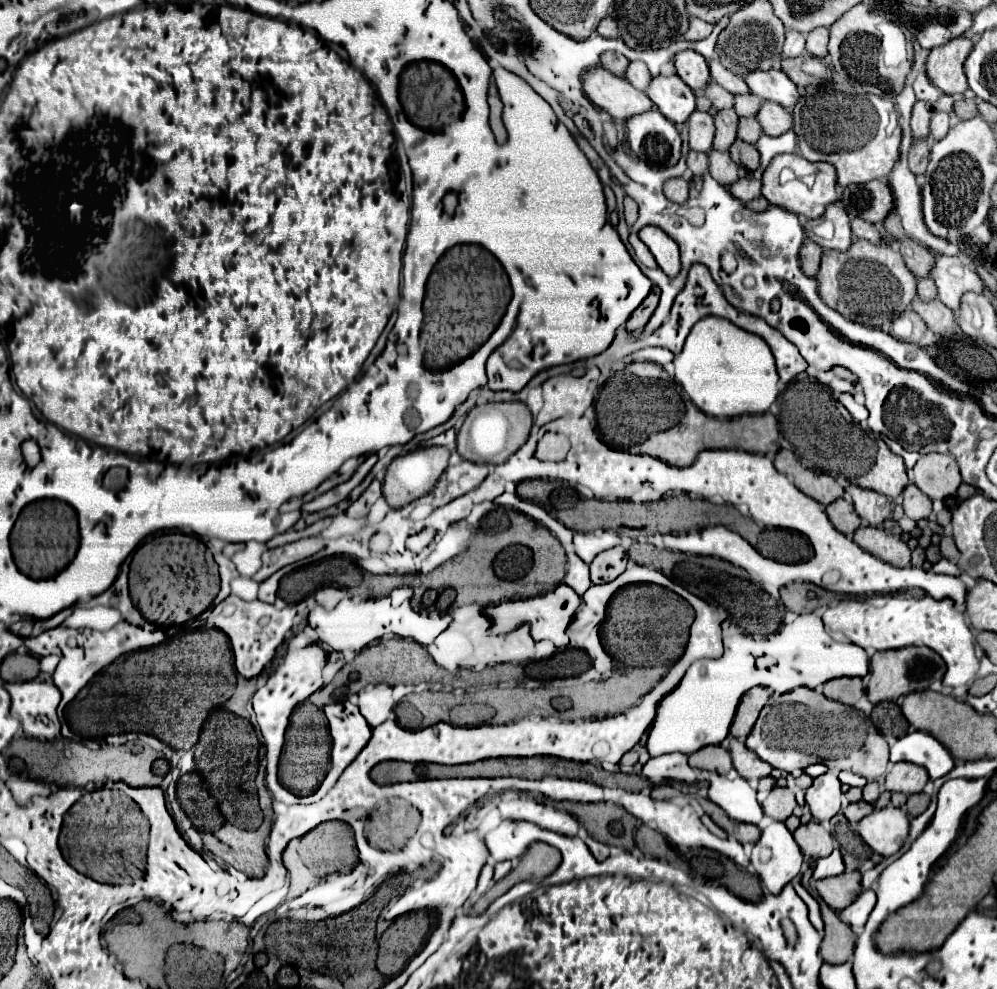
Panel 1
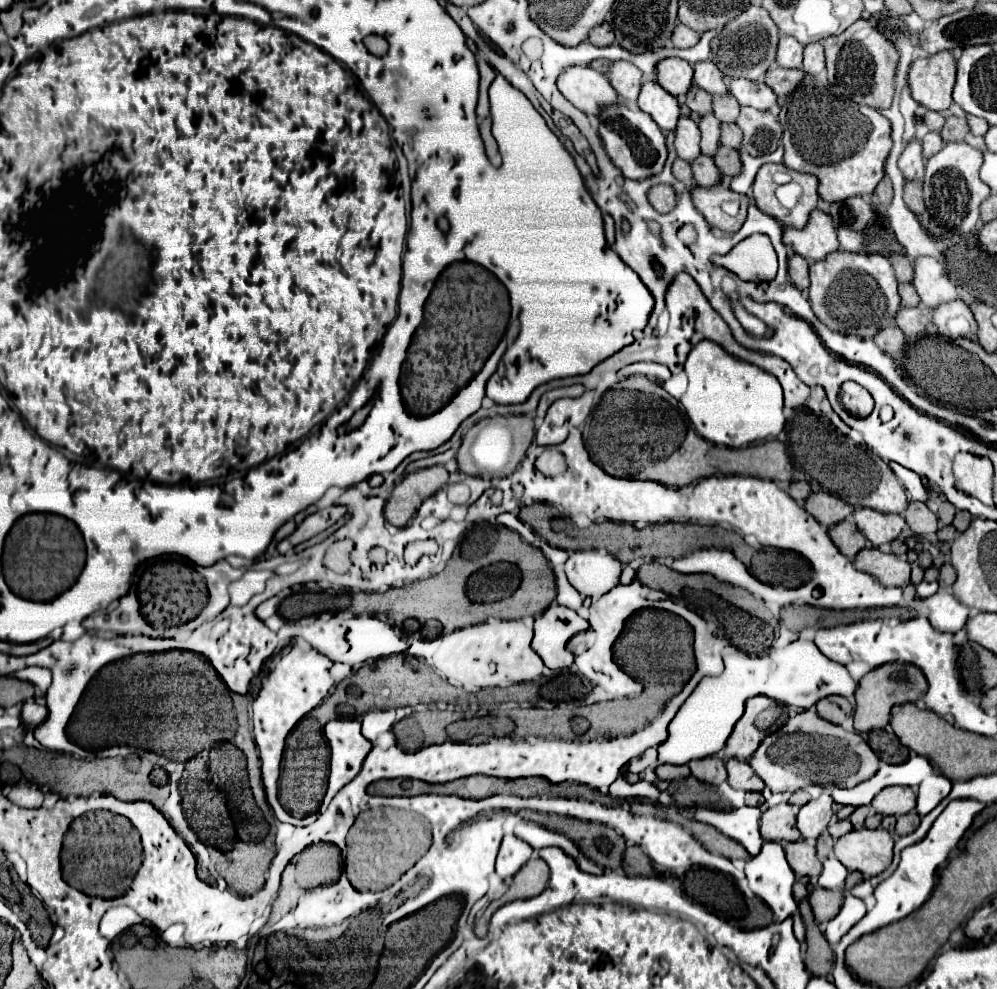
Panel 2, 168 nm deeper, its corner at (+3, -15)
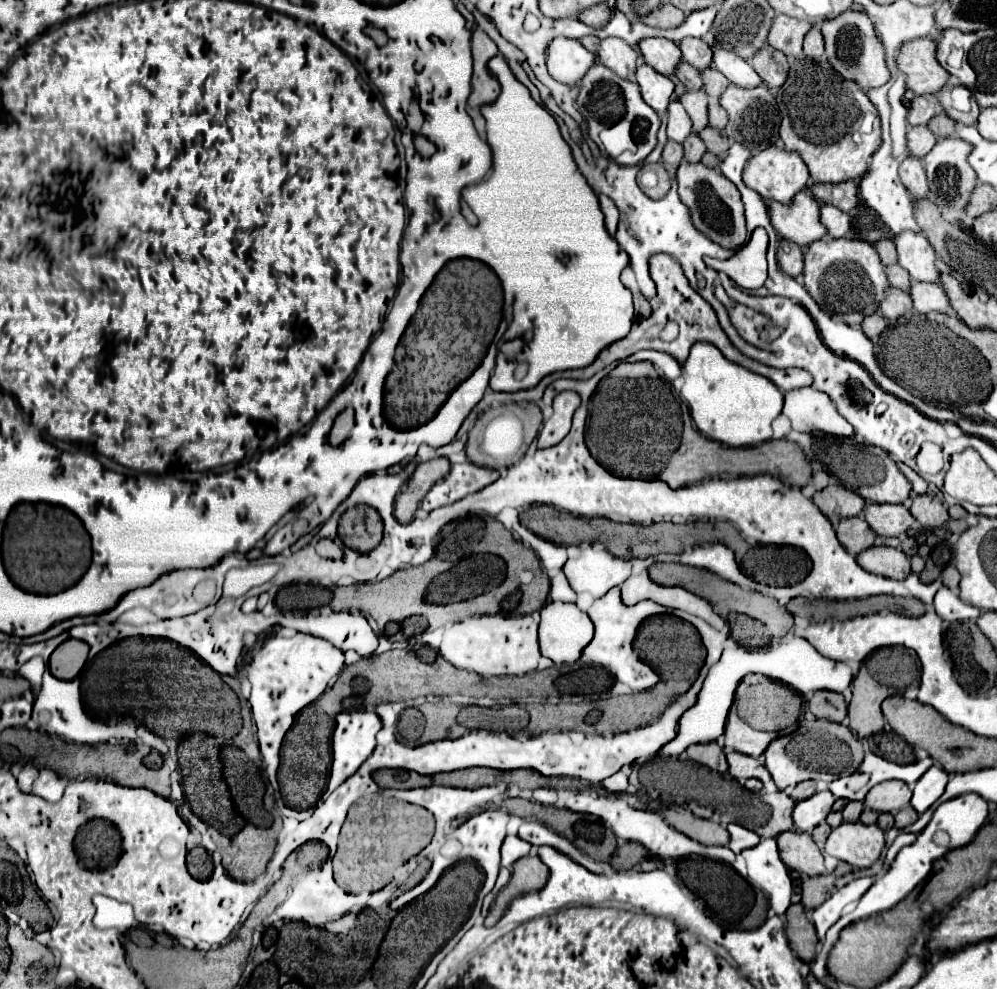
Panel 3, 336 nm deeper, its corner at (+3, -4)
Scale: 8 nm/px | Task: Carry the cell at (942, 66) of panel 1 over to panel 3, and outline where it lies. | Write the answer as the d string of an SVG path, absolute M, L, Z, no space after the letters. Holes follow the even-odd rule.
M933 39L907 41L897 55L897 67L907 75L907 89L917 95L939 93L951 75L937 61L937 43Z

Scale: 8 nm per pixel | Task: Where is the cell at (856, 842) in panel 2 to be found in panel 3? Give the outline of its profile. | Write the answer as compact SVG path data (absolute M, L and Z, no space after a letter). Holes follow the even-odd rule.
M841 823L827 839L825 851L857 867L871 867L885 847L885 835L879 825Z

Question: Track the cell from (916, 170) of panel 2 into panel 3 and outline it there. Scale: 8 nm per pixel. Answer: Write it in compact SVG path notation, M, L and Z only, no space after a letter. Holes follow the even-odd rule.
M907 155L899 165L899 175L903 185L913 197L927 197L927 179L923 161L915 155Z

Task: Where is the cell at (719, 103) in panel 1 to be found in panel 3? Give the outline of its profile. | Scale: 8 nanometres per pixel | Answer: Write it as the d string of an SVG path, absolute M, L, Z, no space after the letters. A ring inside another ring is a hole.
M681 61L681 63L679 63L679 67L677 67L675 75L677 75L677 77L679 77L679 81L685 85L685 89L687 89L687 91L703 89L703 77L701 77L701 73L699 73L695 67L691 67L689 63L685 63L685 61Z

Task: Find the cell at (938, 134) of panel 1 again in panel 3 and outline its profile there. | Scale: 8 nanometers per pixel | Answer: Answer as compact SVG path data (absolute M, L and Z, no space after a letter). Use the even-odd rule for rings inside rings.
M919 125L919 127L911 127L907 133L907 147L909 153L915 157L925 157L929 153L929 149L937 143L937 137L931 133L931 129L927 125Z

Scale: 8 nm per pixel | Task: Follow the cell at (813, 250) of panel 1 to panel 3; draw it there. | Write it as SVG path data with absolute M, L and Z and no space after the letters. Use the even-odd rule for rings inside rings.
M781 239L779 249L777 249L777 261L779 261L779 267L787 275L797 277L803 271L803 249L799 245L795 245L793 241Z

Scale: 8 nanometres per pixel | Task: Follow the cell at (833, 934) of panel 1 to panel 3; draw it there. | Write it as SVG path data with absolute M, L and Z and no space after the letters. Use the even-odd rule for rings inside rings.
M801 903L791 905L787 911L787 929L789 929L789 941L791 949L805 961L811 963L815 959L815 945L819 943L815 925L807 917Z

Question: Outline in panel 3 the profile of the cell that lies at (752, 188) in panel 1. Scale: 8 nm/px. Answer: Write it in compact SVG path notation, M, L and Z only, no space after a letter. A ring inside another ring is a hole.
M681 161L677 171L677 183L679 183L679 197L689 207L693 225L697 225L697 229L703 235L733 251L747 241L741 193L727 177L723 177L717 169L705 167L703 163Z

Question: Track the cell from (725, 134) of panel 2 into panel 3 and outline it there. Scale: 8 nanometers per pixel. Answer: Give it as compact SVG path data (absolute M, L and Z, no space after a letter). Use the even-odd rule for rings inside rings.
M709 101L709 125L713 127L713 129L719 129L719 131L723 131L725 127L727 127L727 111L719 105L719 101Z

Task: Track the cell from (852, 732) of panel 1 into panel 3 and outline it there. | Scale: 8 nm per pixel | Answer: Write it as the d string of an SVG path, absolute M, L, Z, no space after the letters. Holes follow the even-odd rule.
M835 725L833 731L809 729L795 731L785 737L777 737L765 749L765 767L771 773L775 785L779 789L793 787L805 779L837 779L843 775L855 773L855 769L863 763L863 739L859 739L849 727Z

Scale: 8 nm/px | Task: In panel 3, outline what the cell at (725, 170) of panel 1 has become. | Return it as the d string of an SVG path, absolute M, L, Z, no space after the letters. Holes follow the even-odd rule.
M695 133L691 137L687 137L687 141L683 143L683 147L685 147L685 159L689 163L699 163L701 157L705 155L705 151L707 151L705 143Z

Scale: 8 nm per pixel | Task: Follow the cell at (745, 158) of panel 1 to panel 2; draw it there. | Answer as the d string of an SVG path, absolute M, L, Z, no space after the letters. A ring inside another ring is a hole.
M719 146L719 148L717 148L717 154L713 156L713 162L715 162L715 166L719 168L719 172L725 174L725 176L735 176L735 174L739 174L739 166L741 166L741 162L739 162L739 152L733 150L733 148Z

